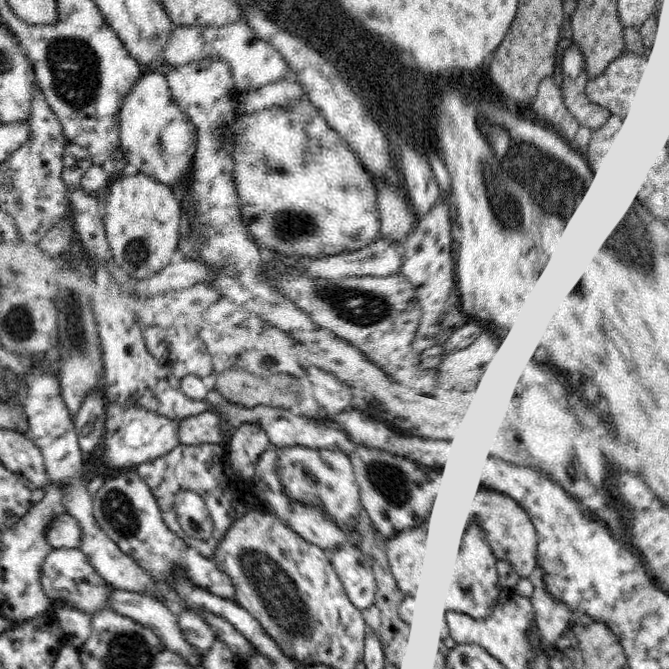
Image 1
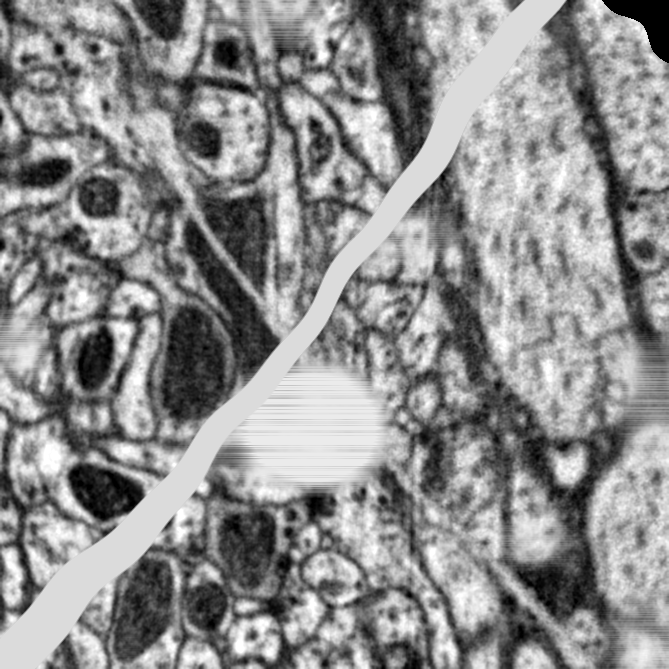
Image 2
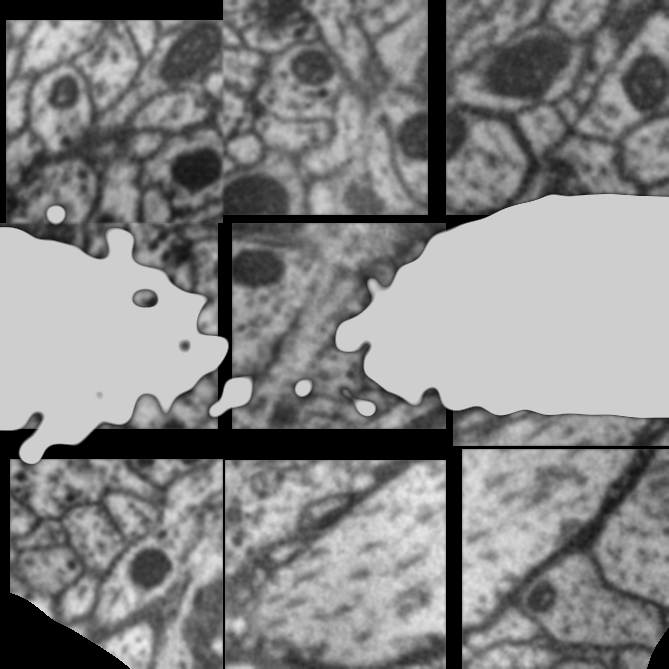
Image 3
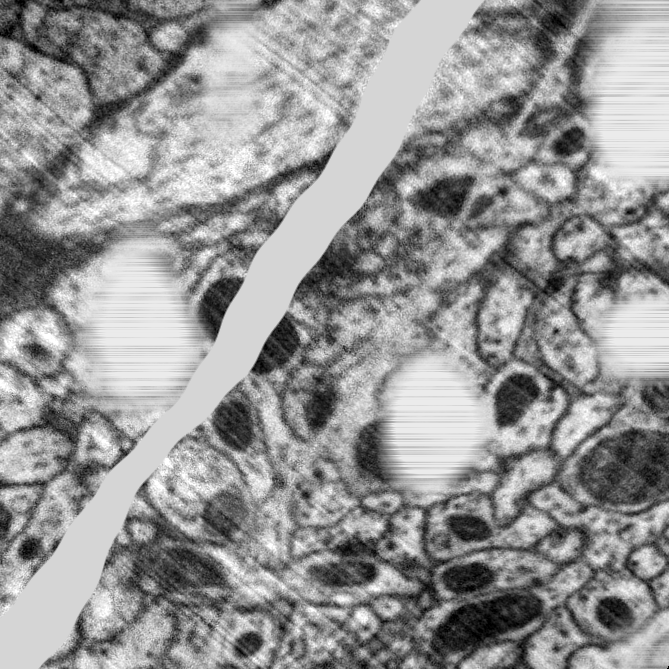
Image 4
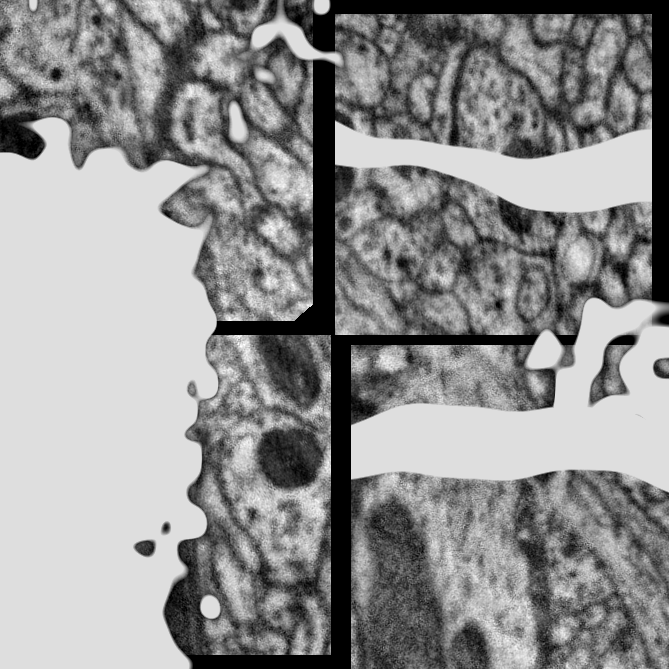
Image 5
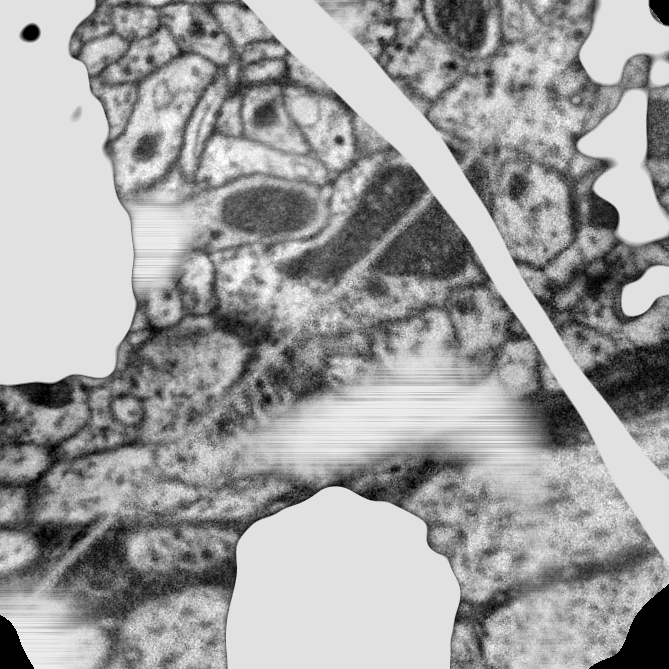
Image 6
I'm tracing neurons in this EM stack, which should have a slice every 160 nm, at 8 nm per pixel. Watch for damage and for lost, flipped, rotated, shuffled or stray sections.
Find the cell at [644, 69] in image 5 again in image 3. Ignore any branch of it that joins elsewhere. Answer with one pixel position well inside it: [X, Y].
[13, 105]

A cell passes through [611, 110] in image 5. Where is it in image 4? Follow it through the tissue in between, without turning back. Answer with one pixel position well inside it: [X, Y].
[500, 654]

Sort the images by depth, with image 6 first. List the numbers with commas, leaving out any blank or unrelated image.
6, 2, 3, 4, 1, 5

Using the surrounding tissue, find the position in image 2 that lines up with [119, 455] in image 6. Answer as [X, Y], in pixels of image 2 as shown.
[437, 562]

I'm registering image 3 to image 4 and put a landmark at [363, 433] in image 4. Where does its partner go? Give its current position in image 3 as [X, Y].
[308, 238]

